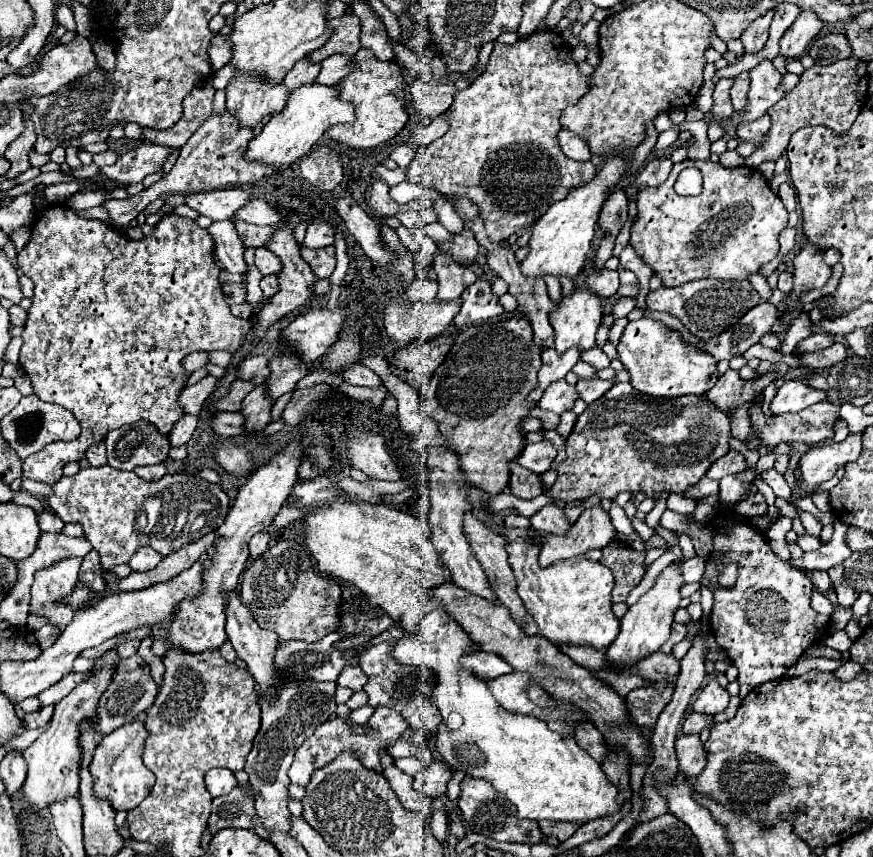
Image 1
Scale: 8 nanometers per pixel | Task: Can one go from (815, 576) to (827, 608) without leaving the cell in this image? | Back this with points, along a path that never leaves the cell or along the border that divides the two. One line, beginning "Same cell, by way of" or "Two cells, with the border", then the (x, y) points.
Two cells, with the border (813, 586), (815, 586), (830, 601), (834, 602)

